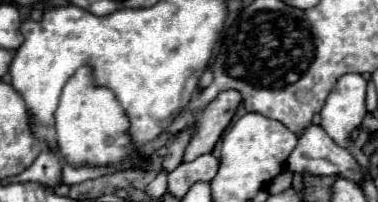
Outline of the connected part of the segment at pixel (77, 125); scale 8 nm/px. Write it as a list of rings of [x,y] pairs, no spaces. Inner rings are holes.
[[[87,66],[79,68],[65,84],[59,108],[55,112],[55,120],[57,120],[55,128],[57,128],[59,156],[73,166],[119,164],[125,158],[135,156],[139,152],[139,148],[131,144],[131,138],[127,134],[129,120],[125,118],[121,104],[115,100],[111,90],[93,86],[91,70]]]

